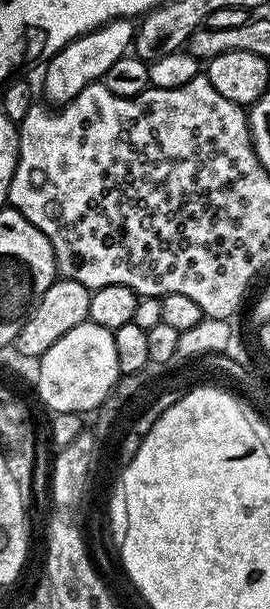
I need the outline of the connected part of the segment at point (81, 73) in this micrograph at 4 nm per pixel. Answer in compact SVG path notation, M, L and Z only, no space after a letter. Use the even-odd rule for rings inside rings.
M118 18L106 22L96 30L90 30L79 38L75 38L61 52L46 59L47 71L43 74L43 90L47 93L46 101L51 104L62 104L73 100L89 84L100 81L105 72L116 60L121 60L132 49L136 23L129 18Z

